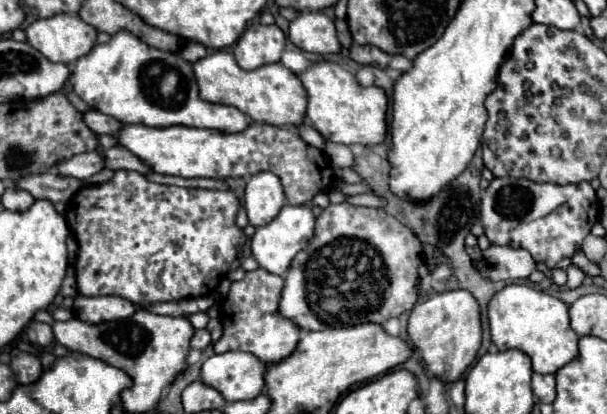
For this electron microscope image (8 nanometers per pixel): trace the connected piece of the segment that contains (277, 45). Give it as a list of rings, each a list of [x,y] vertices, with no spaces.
[[[253,22],[237,40],[233,54],[243,70],[255,70],[259,66],[279,62],[283,48],[285,34],[279,26],[263,26],[259,22]]]

